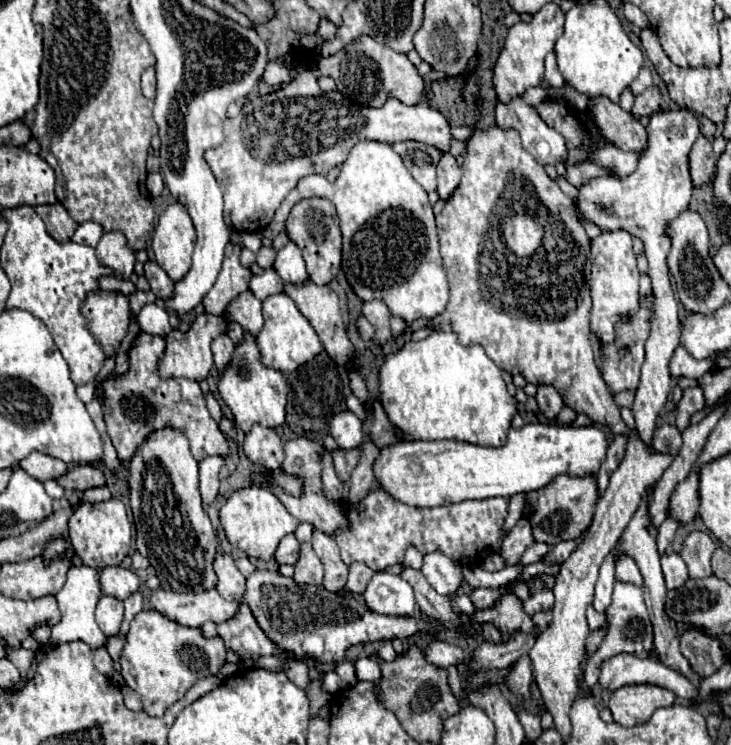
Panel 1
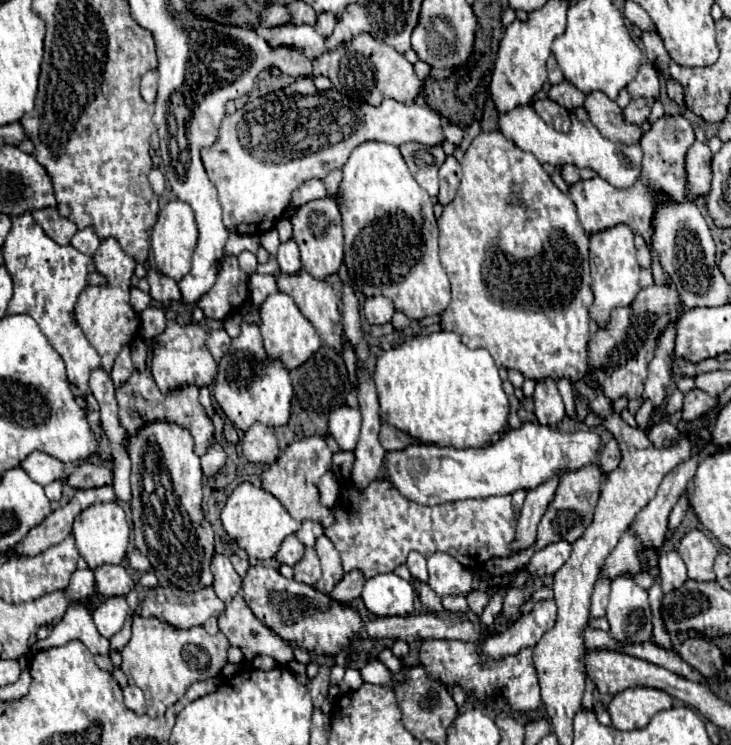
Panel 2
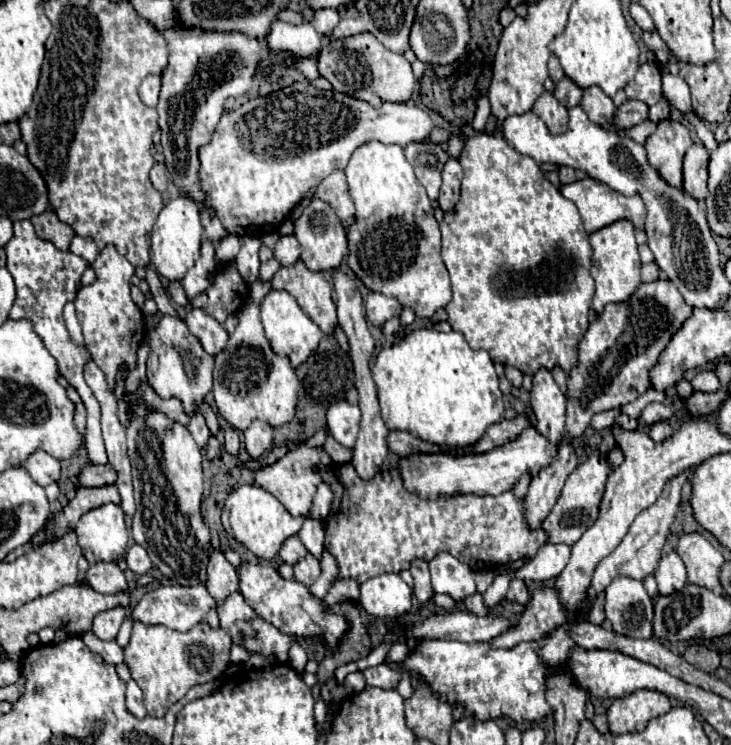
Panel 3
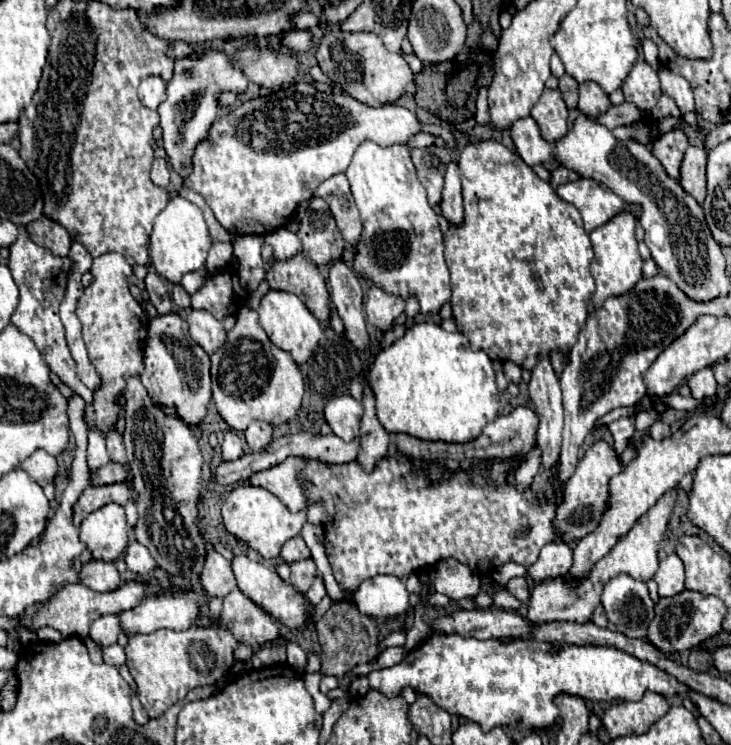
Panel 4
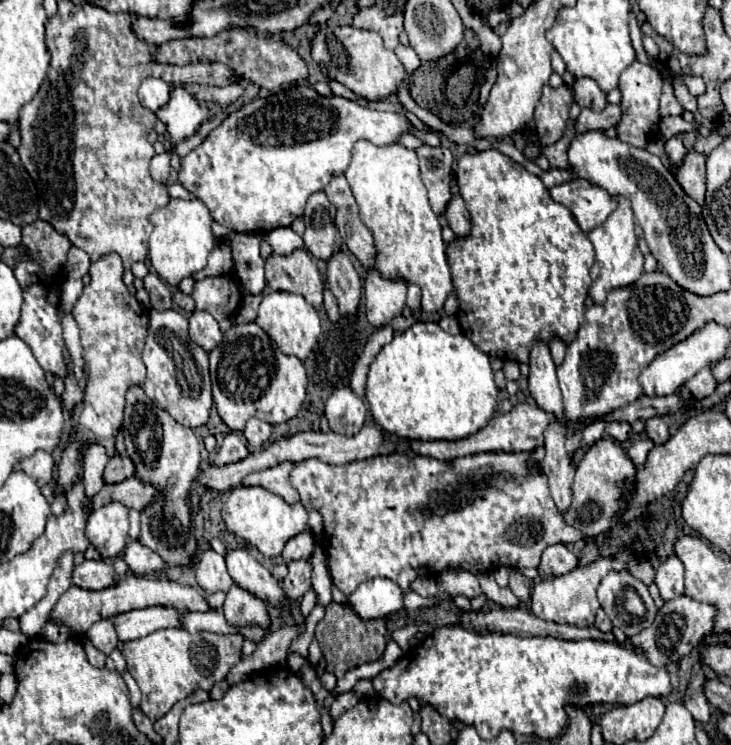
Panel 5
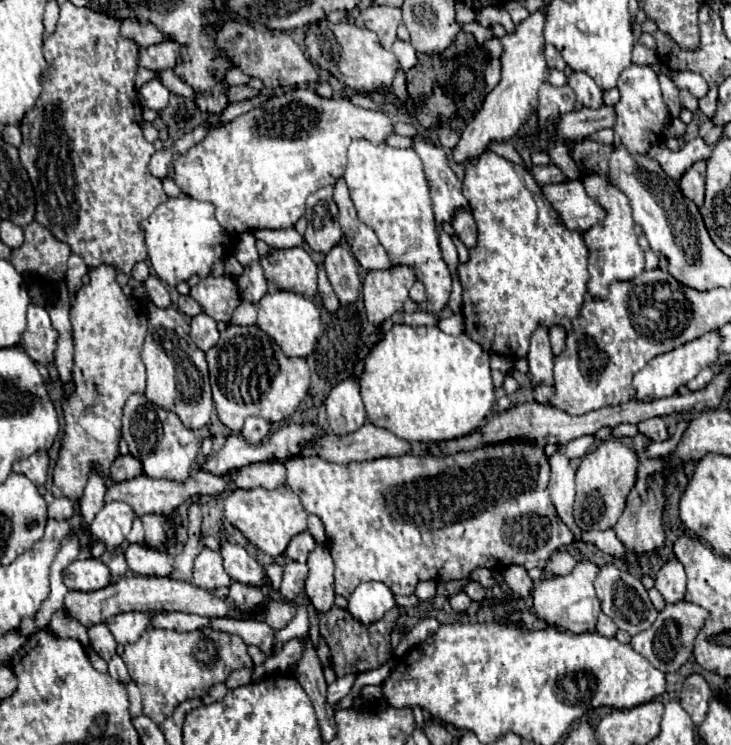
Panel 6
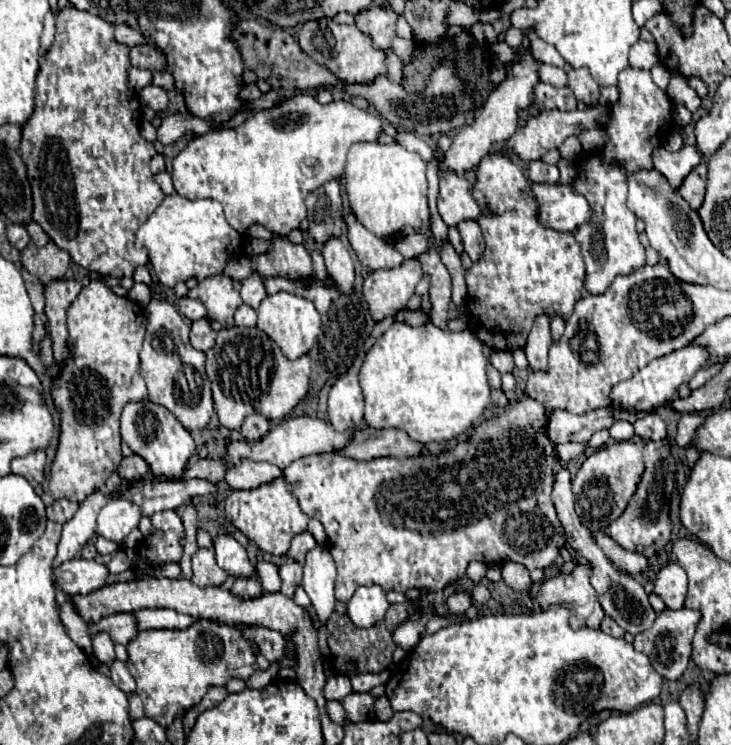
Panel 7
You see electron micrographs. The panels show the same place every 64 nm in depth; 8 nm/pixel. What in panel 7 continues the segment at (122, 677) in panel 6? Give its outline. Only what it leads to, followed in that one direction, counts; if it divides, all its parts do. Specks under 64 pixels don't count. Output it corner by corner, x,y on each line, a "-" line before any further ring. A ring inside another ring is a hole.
114,660
114,662
112,662
112,666
110,666
110,678
112,678
112,682
114,682
120,690
124,690
124,692
128,692
128,694
136,690
136,682
134,682
132,674
128,672
126,664
120,662
120,660

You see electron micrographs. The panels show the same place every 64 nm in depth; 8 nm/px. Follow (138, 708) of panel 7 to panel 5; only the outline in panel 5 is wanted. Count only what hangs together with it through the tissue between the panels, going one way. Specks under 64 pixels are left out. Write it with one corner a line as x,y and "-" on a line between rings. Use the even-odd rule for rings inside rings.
124,670
124,672
122,672
122,678
124,678
124,682
128,684
128,690
130,690
130,696
132,696
132,704
134,704
134,706
138,706
138,704
140,704
140,688
138,688
136,680
130,676
130,672
128,672
128,670

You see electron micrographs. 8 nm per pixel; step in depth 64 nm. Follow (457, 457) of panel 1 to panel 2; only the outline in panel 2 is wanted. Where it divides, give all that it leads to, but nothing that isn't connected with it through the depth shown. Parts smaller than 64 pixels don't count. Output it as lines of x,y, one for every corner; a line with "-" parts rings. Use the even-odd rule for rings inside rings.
522,424
518,430
510,430
500,442
484,448
454,448
438,444
410,444
404,450
392,450
384,456
386,480
408,500
424,506
436,506
444,502
456,502
466,498
488,498
500,494
512,494
516,490
532,490
544,484
558,472
570,472
594,464
600,452
600,436
594,430
576,430
562,432
558,428
540,426
540,424

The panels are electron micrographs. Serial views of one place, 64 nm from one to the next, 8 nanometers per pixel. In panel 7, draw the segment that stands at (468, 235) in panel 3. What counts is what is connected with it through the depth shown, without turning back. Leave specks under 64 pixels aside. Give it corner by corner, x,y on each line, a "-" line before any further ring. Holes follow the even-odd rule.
486,154
472,184
472,196
484,208
478,218
484,234
484,254
466,270
468,328
492,350
518,350
526,346
528,332
538,314
568,318
582,296
586,266
574,234
546,228
538,220
538,202
530,180
506,156

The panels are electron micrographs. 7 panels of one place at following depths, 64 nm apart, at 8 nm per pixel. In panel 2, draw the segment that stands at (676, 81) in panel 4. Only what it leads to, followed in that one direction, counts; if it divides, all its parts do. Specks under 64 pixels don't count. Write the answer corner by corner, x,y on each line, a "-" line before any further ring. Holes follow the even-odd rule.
668,80
666,82
666,90
668,90
668,96
678,102
680,106
684,106
684,88
680,88
680,84
676,84
676,80

